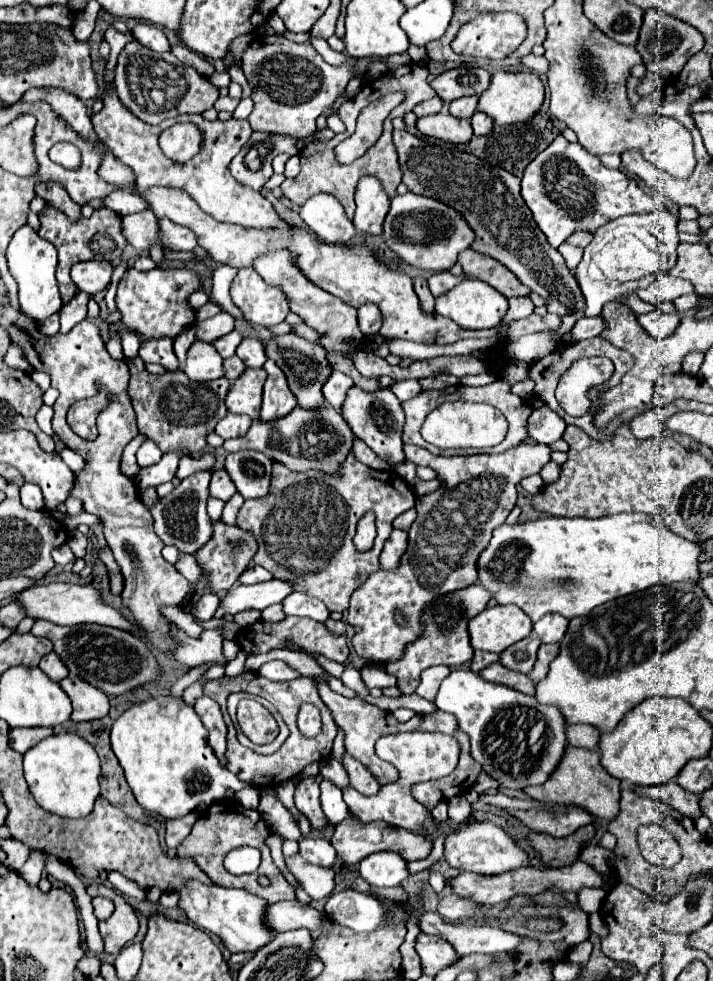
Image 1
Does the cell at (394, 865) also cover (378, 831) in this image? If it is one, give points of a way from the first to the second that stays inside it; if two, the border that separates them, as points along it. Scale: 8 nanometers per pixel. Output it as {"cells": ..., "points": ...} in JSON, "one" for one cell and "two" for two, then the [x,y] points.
{"cells":"two","points":[[356,867],[360,864],[360,861],[364,859],[364,857],[367,857],[372,853],[379,853],[382,851],[399,853],[406,861],[409,862]]}

